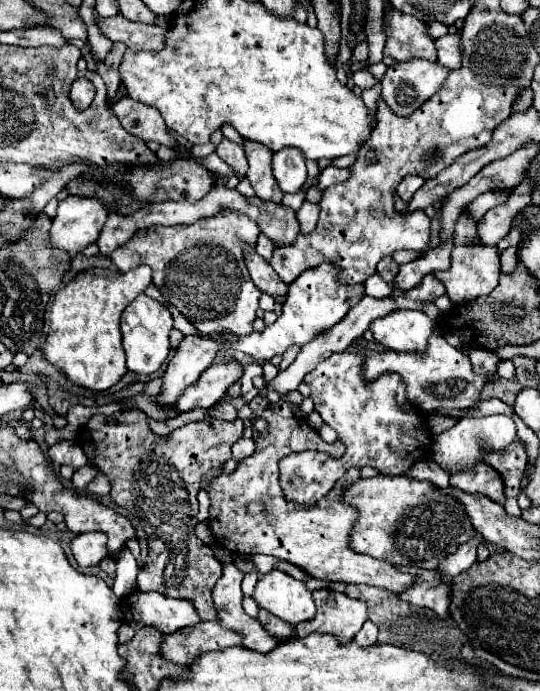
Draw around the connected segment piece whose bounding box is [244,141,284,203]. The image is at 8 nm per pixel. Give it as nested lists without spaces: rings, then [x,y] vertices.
[[[246,141],[246,157],[248,157],[248,181],[256,193],[258,199],[262,201],[274,201],[274,203],[282,203],[282,191],[278,189],[272,169],[270,169],[270,161],[272,161],[272,153],[264,147],[264,145],[254,145],[254,141]]]

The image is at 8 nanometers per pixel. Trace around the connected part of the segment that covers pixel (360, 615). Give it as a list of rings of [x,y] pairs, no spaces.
[[[318,589],[312,593],[316,603],[316,617],[296,625],[296,637],[304,639],[310,633],[334,635],[340,645],[348,643],[362,623],[368,619],[368,609],[364,601],[350,599],[344,593],[334,593],[328,589]]]

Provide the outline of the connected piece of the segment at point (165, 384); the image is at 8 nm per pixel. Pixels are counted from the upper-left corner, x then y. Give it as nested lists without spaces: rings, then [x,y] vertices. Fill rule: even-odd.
[[[188,335],[176,349],[174,359],[168,363],[168,369],[162,375],[162,389],[156,395],[156,405],[158,407],[176,405],[184,389],[194,385],[200,379],[200,375],[212,365],[216,353],[218,345],[210,337]]]

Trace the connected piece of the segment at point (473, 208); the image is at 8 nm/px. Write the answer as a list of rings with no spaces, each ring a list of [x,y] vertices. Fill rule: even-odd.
[[[492,191],[492,193],[482,193],[482,195],[478,195],[470,205],[468,205],[468,209],[470,209],[470,213],[472,213],[472,217],[482,217],[486,211],[490,211],[490,209],[494,209],[496,205],[500,205],[500,203],[504,203],[506,199],[508,199],[508,195],[510,195],[510,191]]]

